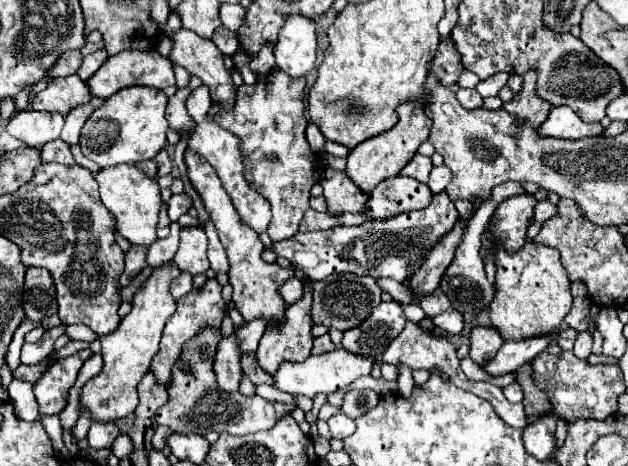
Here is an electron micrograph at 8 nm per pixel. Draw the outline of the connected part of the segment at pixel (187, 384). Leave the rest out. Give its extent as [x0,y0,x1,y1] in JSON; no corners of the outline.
[157,329,293,435]

